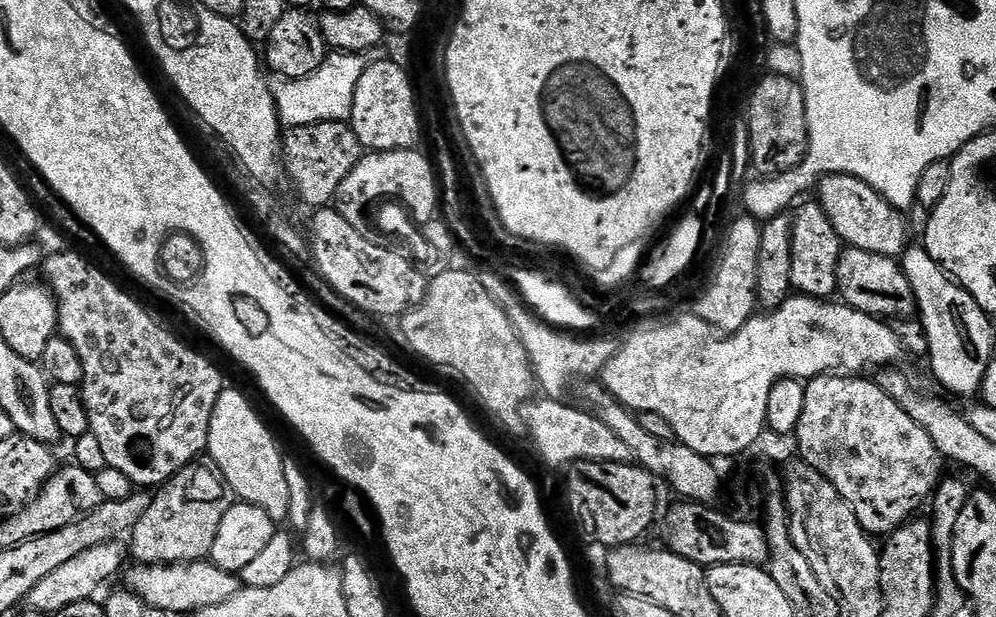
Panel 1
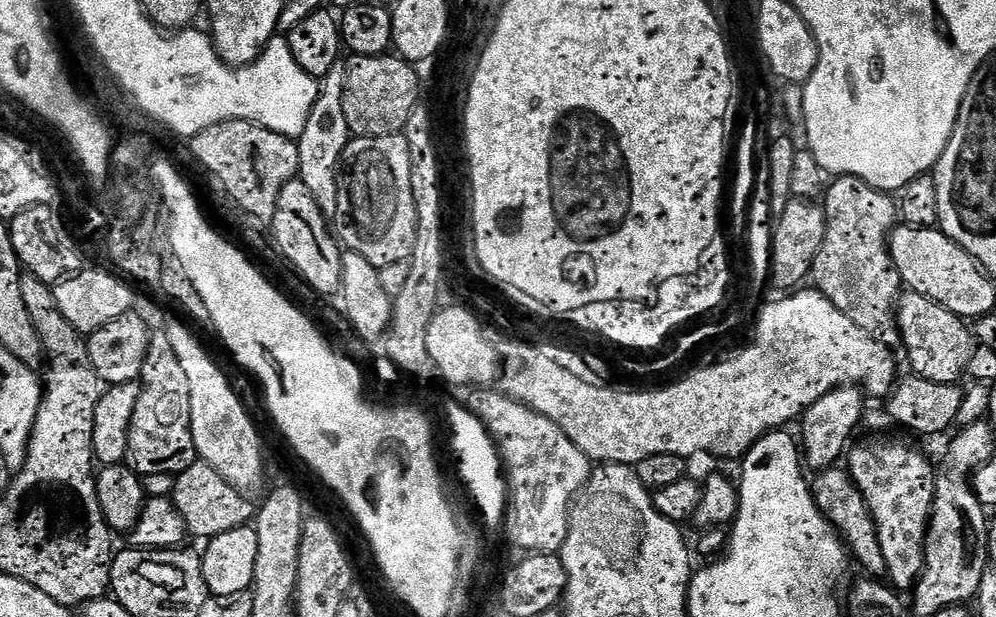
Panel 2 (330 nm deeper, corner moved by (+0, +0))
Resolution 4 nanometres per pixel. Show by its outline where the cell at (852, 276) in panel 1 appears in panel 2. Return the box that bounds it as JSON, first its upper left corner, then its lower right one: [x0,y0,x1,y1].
[896,291,974,384]

